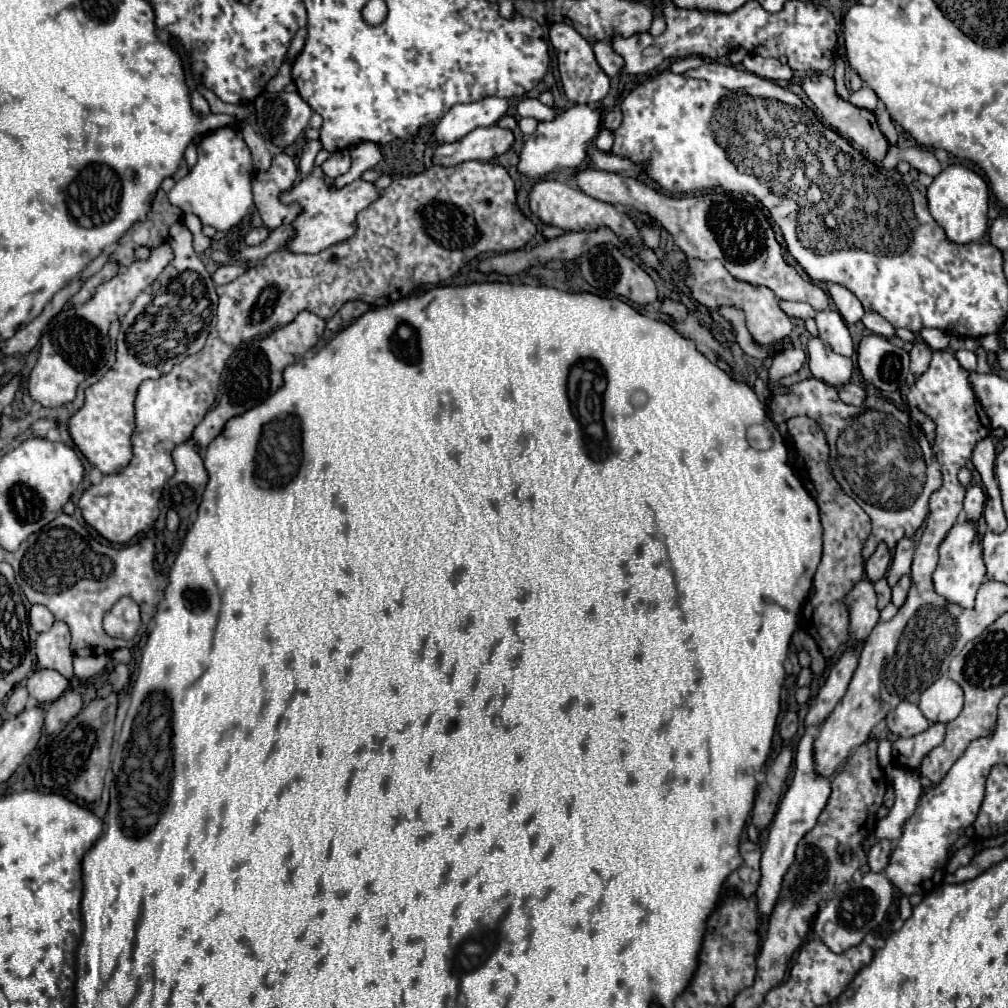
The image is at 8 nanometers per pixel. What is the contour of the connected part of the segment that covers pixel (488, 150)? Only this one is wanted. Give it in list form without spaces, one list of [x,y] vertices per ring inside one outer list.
[[[500,126],[476,128],[458,142],[440,144],[432,154],[432,162],[440,166],[456,166],[466,160],[492,160],[496,154],[504,154],[512,142],[512,132],[502,130]]]

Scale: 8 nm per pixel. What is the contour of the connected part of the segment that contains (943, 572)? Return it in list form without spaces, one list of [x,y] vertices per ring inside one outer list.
[[[974,520],[956,522],[940,544],[940,562],[934,572],[934,588],[938,594],[946,596],[946,600],[962,604],[964,608],[972,608],[976,590],[984,582],[984,578],[986,578],[986,564],[982,556],[982,542],[976,530],[976,522]]]

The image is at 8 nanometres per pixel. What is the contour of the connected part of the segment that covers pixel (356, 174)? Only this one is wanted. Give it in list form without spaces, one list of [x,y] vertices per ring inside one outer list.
[[[358,142],[358,144],[354,144],[350,148],[350,156],[352,156],[352,166],[350,166],[350,170],[346,174],[342,174],[342,176],[338,176],[334,180],[336,188],[342,188],[342,186],[358,180],[362,176],[362,172],[374,168],[382,158],[380,148],[374,142]]]

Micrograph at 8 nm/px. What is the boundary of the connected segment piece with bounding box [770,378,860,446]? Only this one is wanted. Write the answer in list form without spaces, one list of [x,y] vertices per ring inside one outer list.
[[[810,378],[810,380],[804,380],[804,382],[798,382],[798,384],[790,386],[790,392],[784,394],[784,396],[772,396],[770,398],[770,410],[772,410],[772,420],[774,422],[786,422],[790,416],[798,416],[798,414],[814,418],[822,426],[830,446],[836,446],[836,440],[842,434],[842,430],[860,412],[860,408],[844,404],[840,400],[836,388],[832,388],[830,384],[826,384],[822,380],[816,380],[816,378]]]

